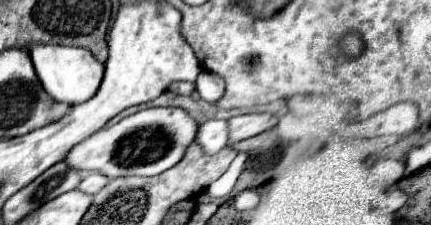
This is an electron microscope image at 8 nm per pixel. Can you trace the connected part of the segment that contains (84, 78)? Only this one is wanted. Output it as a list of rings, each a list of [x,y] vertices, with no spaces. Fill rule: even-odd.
[[[35,45],[31,51],[31,61],[35,73],[45,89],[45,93],[57,101],[67,105],[77,105],[91,99],[103,79],[103,63],[99,63],[91,51],[83,47],[63,47],[63,45]]]

